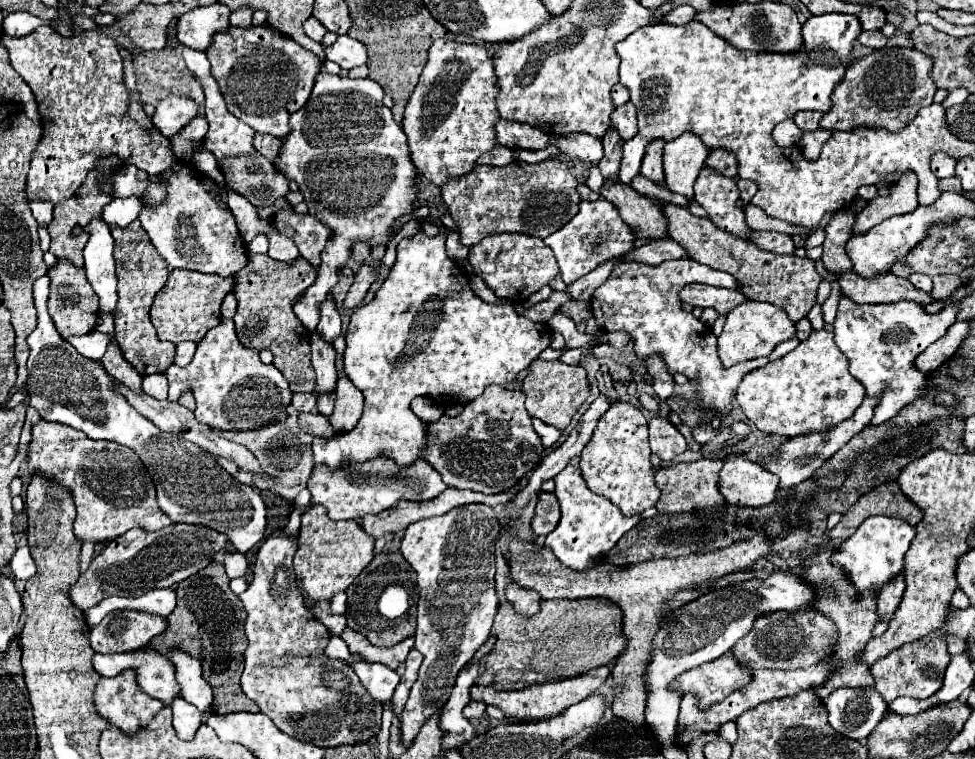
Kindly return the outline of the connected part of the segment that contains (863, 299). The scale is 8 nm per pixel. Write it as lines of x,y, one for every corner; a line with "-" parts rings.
846,272
840,274
838,284
842,288
842,294
846,294
852,302
858,304
886,304
900,300
912,300
918,304
934,302
934,298
928,292
914,288
910,280
898,278
892,272
874,280
860,278
856,272

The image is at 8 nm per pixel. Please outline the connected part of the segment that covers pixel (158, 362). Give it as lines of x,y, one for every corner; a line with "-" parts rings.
132,222
124,230
112,226
114,236
114,260
116,260
116,278
118,278
118,304
114,310
114,338
124,354
124,358
140,372
154,374
164,372
174,362
174,344
162,342
156,338
156,330
150,322
148,310
156,292
166,284
168,266
152,250
150,238
140,222

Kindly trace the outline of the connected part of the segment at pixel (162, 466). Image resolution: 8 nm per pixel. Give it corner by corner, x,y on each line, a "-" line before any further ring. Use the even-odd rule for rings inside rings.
44,274
34,282
38,326
28,336
28,404
38,410
42,420
82,430
92,440
112,440
132,448
154,480
158,508
172,522
208,526
226,534
236,552
248,552
262,540
266,528
266,506
260,494
252,486
238,484
230,474
224,474
210,454
198,450
192,442
162,432
134,410
130,402
112,388
114,378
106,372
102,362
84,358
58,334
46,306
48,290
50,276

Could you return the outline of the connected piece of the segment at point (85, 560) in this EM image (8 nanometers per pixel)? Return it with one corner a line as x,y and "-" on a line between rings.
82,546
82,550
80,550
80,562
78,562
78,566
80,566
80,574
84,574
86,572
86,568
90,566
90,562
94,560
94,546

